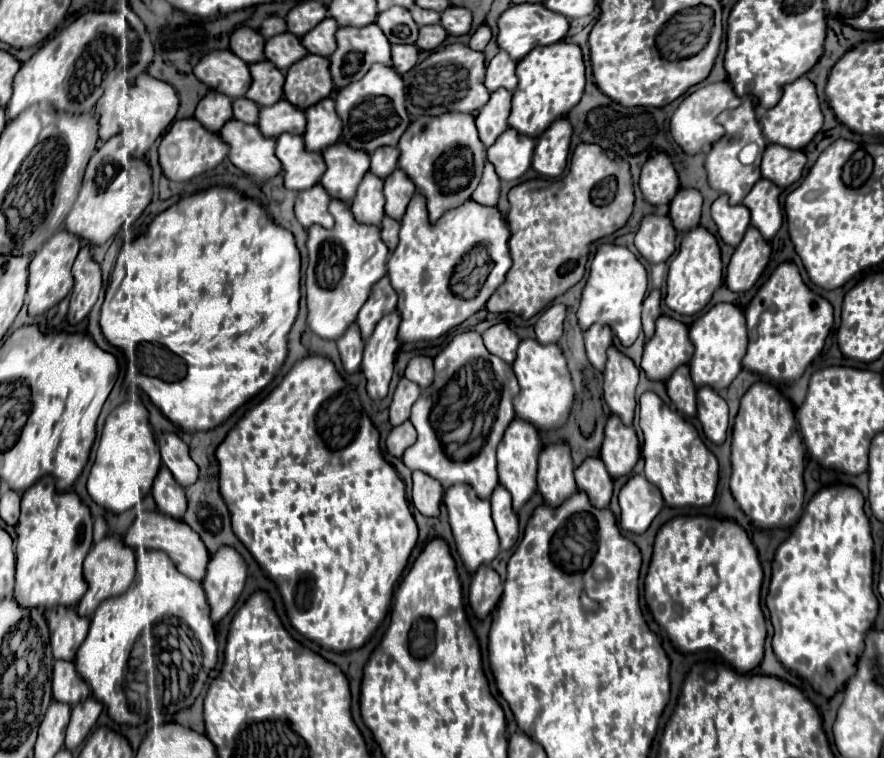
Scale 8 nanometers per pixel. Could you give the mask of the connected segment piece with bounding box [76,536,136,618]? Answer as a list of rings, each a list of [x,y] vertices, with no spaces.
[[[106,536],[102,542],[94,544],[90,554],[84,560],[84,580],[88,584],[88,590],[84,594],[84,598],[80,600],[80,604],[76,606],[76,612],[80,616],[92,618],[92,612],[108,598],[120,596],[124,594],[130,584],[134,582],[134,572],[136,572],[136,558],[134,558],[134,550],[126,548],[120,538],[116,536]]]

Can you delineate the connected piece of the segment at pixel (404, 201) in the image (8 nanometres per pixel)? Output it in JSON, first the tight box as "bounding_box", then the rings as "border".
{"bounding_box":[384,170,416,222],"border":[[[396,170],[392,176],[384,180],[384,196],[386,196],[386,214],[392,216],[392,220],[400,222],[400,216],[404,216],[408,208],[408,200],[412,200],[416,188],[410,182],[410,178],[402,172]]]}

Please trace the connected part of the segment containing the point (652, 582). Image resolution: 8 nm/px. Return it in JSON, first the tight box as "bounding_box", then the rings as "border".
{"bounding_box":[646,516,768,674],"border":[[[678,516],[660,528],[646,576],[646,602],[680,652],[718,652],[740,674],[760,666],[768,632],[760,606],[764,574],[754,552],[744,528],[730,520]]]}

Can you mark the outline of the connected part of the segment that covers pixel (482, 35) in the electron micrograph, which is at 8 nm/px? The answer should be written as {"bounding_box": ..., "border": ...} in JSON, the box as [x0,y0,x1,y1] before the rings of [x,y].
{"bounding_box":[470,24,492,52],"border":[[[482,24],[482,26],[474,32],[474,36],[472,36],[472,40],[470,40],[470,48],[476,50],[476,52],[484,52],[486,44],[490,42],[490,38],[492,38],[490,28],[488,28],[486,24]]]}

